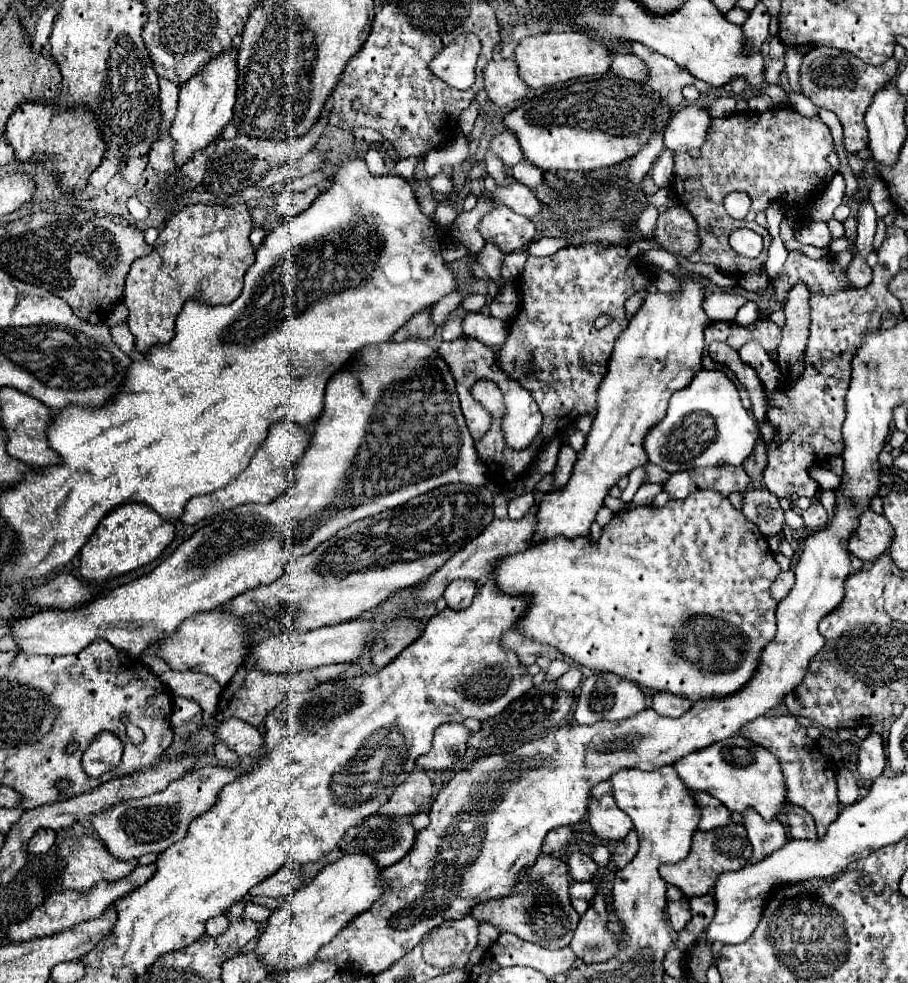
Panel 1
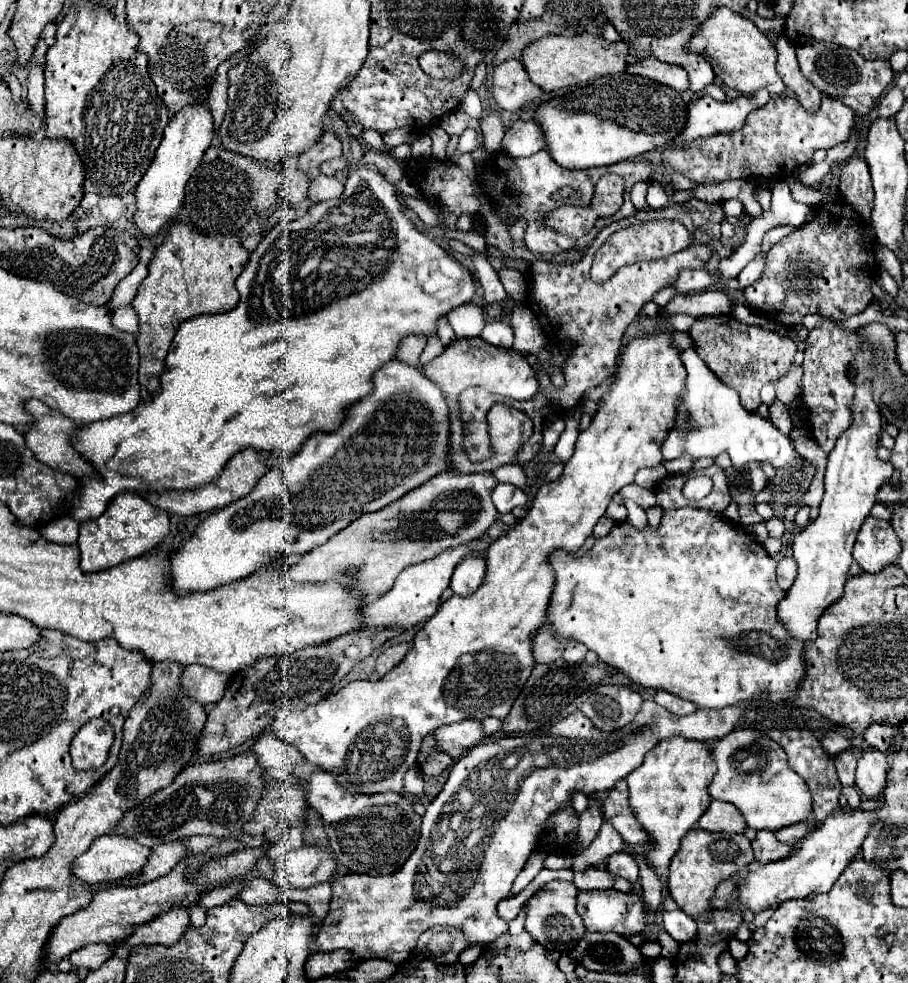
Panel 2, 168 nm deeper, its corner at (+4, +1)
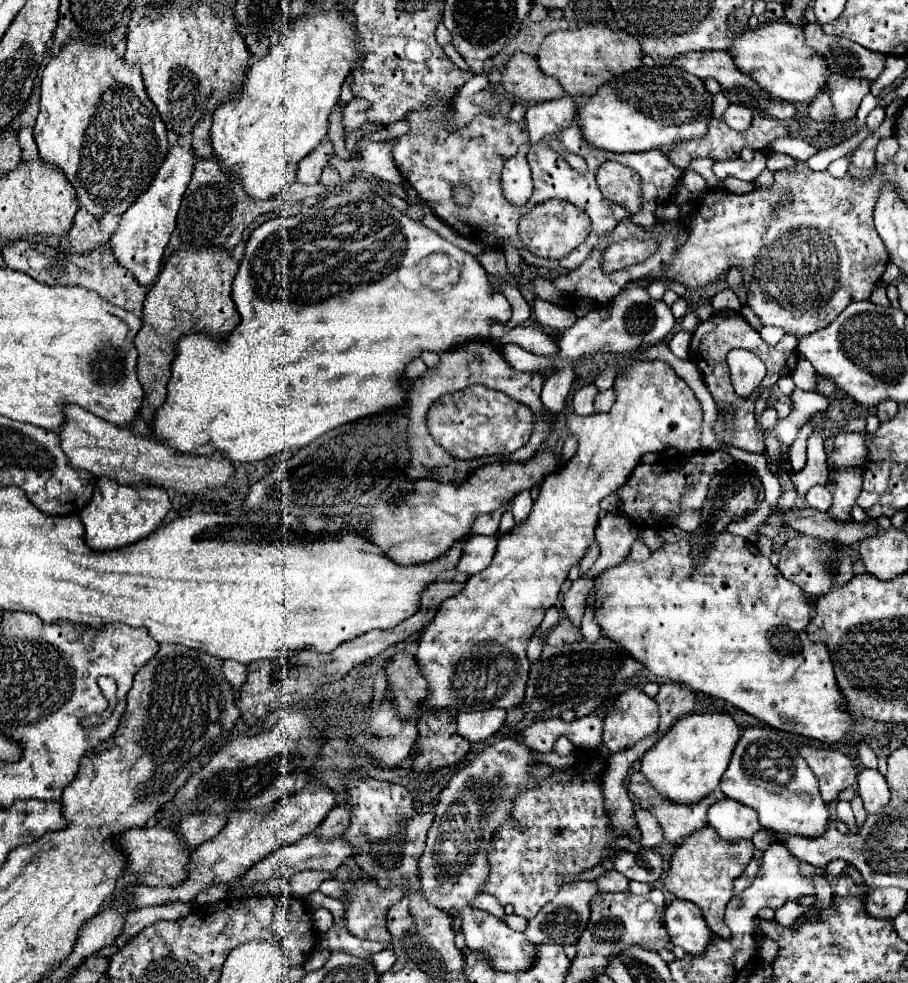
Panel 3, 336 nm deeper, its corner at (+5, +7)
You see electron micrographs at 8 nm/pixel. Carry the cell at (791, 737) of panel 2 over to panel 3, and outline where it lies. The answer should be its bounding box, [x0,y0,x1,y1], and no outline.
[798,746,856,802]

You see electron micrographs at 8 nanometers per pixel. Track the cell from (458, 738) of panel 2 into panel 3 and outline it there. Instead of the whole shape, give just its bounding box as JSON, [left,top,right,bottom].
[458,708,506,742]

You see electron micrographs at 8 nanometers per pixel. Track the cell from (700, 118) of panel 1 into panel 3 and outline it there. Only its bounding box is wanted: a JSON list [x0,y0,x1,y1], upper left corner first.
[724,104,752,130]

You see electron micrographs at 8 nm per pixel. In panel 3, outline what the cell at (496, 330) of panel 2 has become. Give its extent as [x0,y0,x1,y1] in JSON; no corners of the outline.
[490,324,558,356]

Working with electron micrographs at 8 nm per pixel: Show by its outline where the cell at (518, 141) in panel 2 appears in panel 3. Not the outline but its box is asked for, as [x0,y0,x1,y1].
[526,96,578,142]

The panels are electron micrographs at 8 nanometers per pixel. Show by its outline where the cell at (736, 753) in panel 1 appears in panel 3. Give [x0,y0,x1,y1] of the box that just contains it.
[720,728,830,838]

